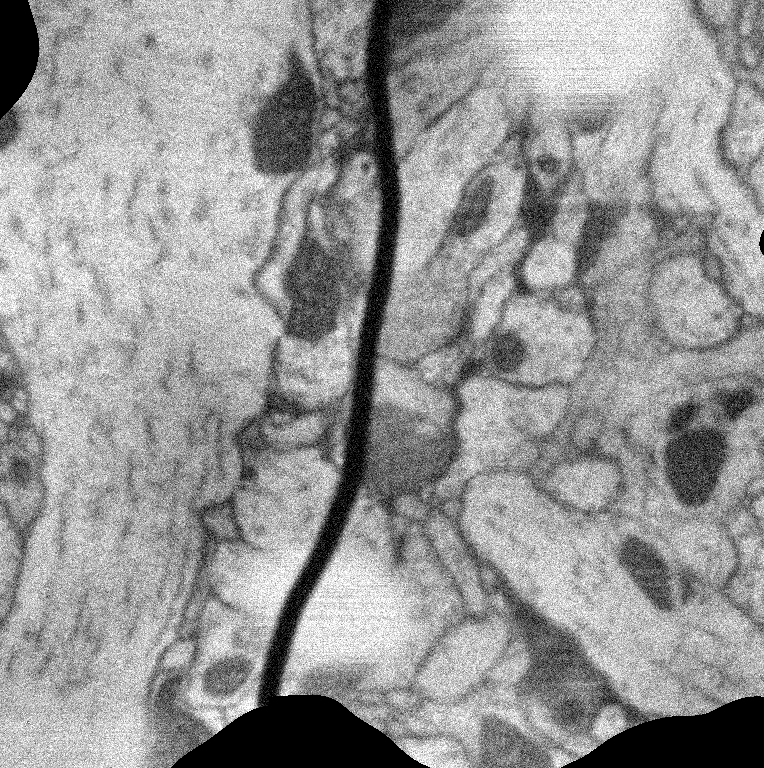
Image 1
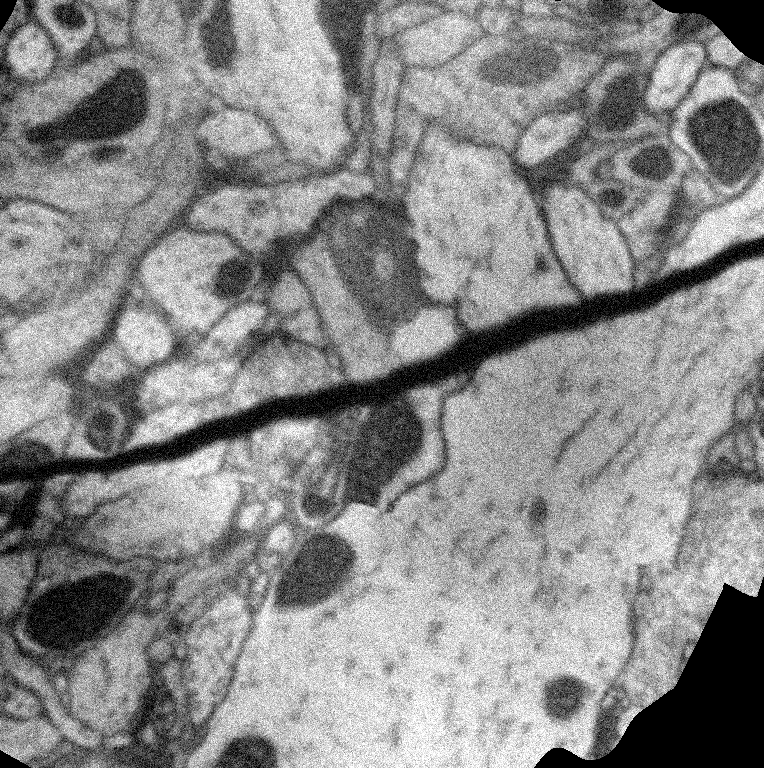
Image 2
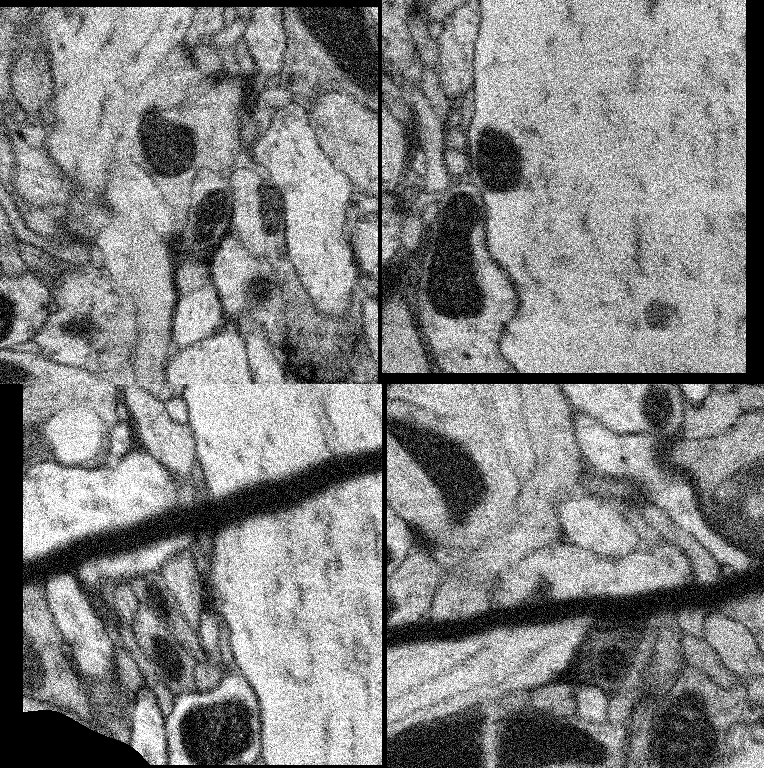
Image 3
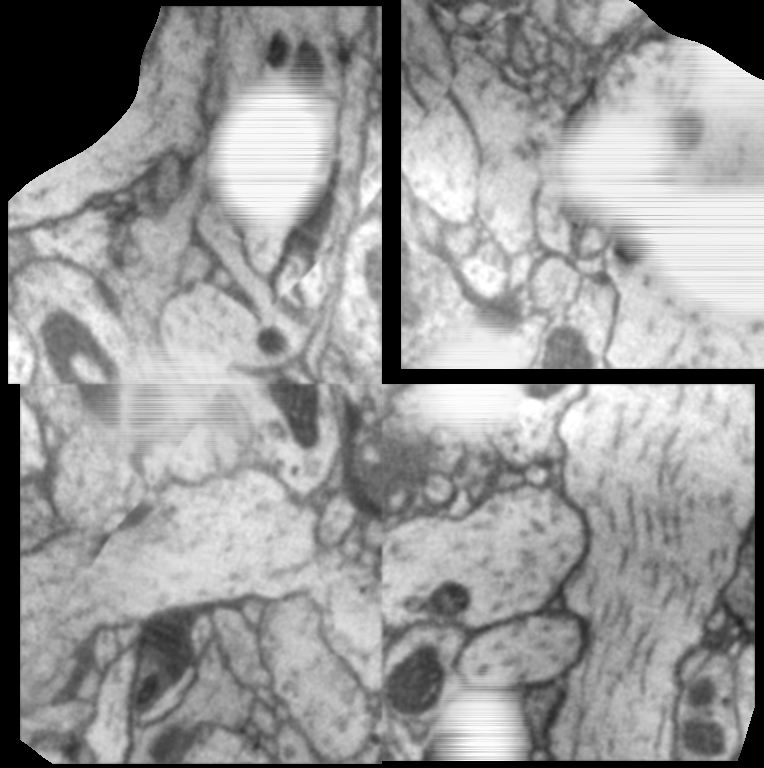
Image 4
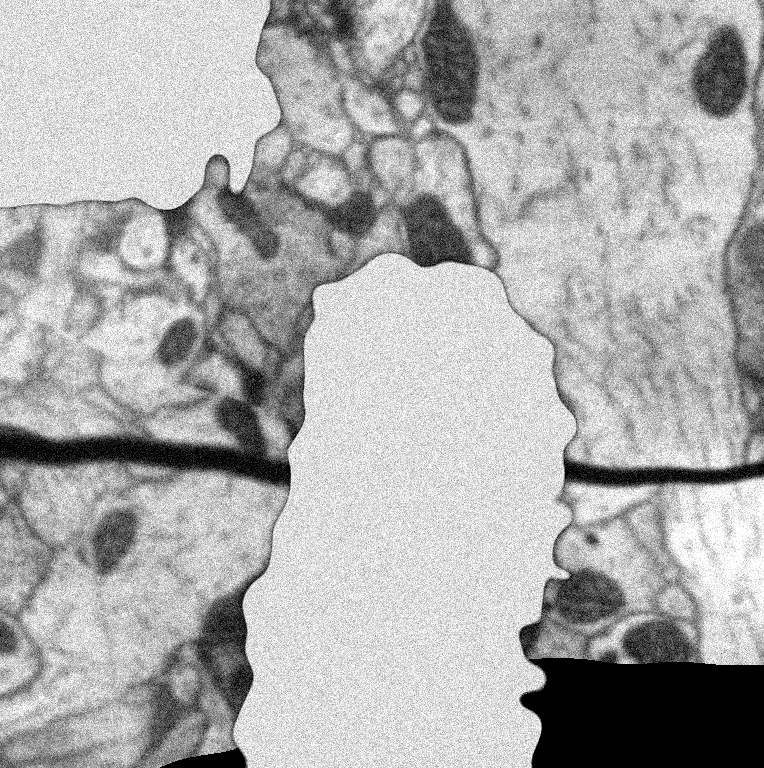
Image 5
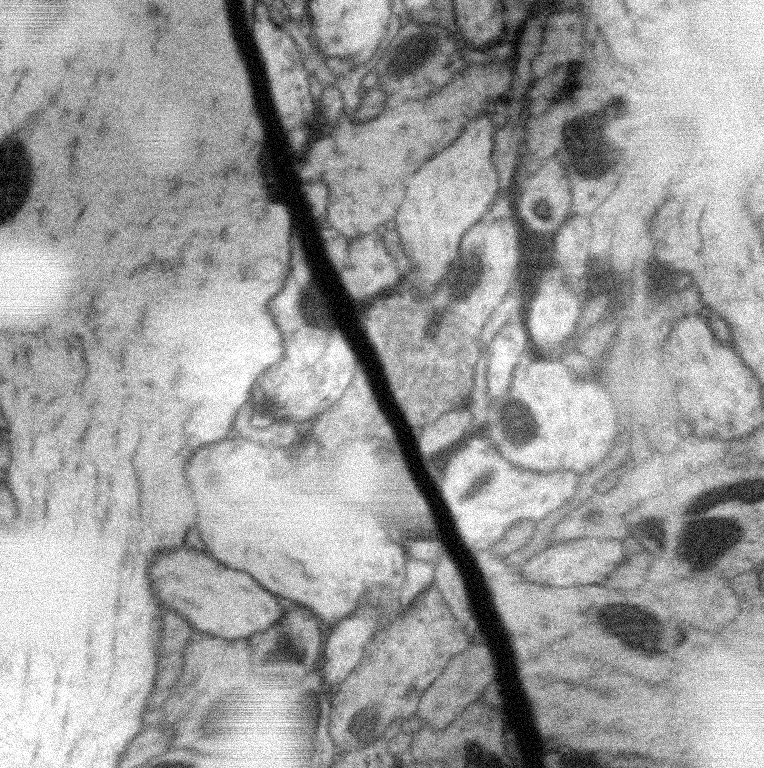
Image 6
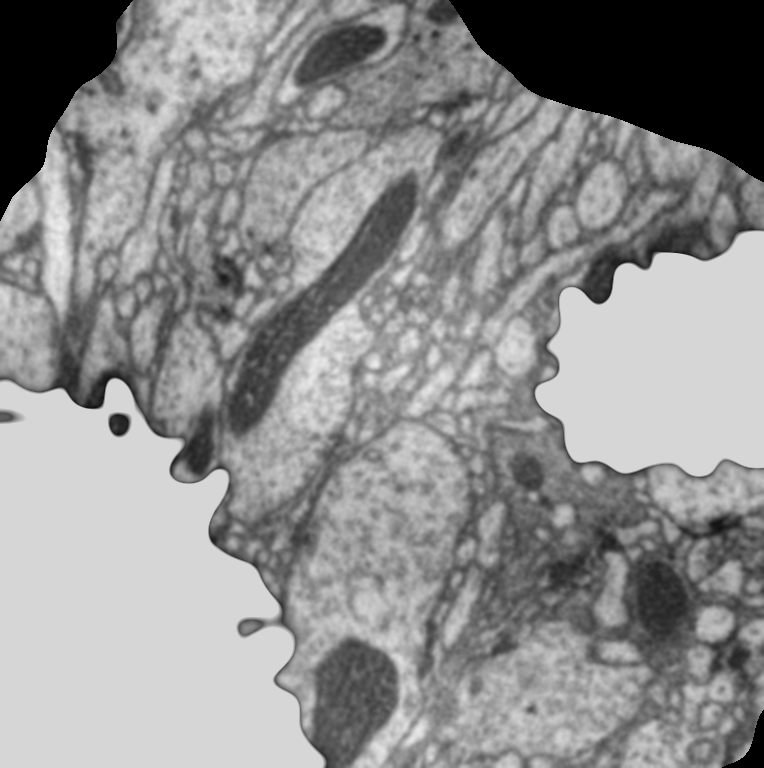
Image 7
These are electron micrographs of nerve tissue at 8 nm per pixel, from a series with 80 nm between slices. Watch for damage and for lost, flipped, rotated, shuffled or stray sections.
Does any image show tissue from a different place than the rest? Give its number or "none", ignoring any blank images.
7

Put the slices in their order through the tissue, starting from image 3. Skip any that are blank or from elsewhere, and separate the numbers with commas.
3, 2, 1, 6, 5, 4

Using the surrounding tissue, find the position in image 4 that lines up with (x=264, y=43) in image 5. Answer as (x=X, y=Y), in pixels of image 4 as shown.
(x=496, y=95)

